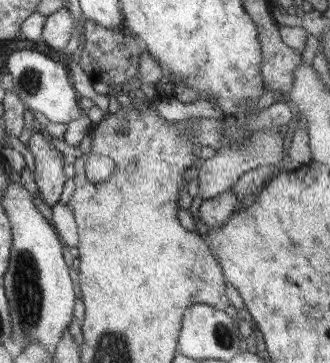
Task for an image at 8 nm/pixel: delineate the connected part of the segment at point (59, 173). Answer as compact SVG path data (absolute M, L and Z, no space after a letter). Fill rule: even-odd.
M39 129L31 133L28 139L29 151L34 159L34 182L39 192L38 202L47 210L59 202L63 182L64 159L52 148L48 141L41 136Z

